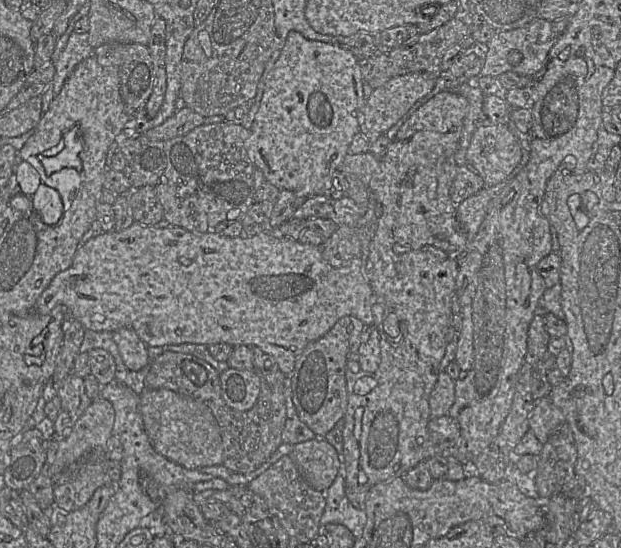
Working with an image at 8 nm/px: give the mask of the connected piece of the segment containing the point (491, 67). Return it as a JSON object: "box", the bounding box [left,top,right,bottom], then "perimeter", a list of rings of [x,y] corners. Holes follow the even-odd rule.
{"box":[480,17,570,78],"perimeter":[[[570,17],[554,21],[536,18],[520,28],[497,31],[486,45],[482,45],[482,47],[485,47],[485,61],[480,76],[497,78],[505,72],[513,71],[519,75],[534,77],[543,68],[550,49],[566,29],[569,20]],[[511,51],[519,51],[522,54],[522,60],[518,65],[509,63],[508,55]]]}

